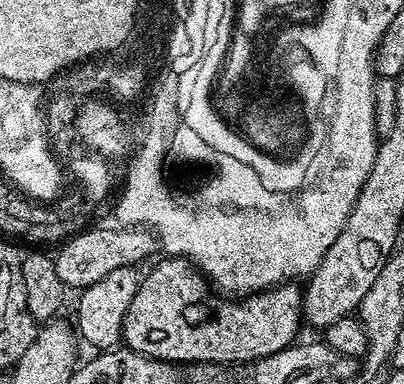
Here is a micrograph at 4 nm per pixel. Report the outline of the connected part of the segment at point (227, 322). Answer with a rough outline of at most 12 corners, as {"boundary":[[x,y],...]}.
{"boundary":[[161,257],[125,347],[159,362],[257,362],[297,341],[302,290],[212,295]]}

